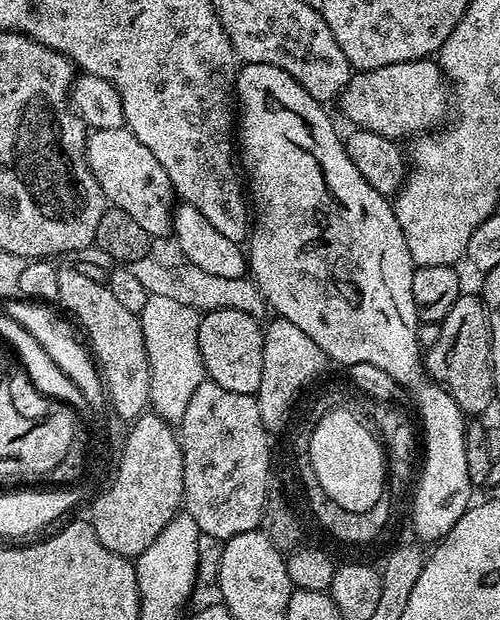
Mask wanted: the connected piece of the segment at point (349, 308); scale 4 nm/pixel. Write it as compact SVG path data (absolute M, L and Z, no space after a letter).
M242 64L236 72L236 108L240 113L236 120L236 136L240 141L240 164L248 181L248 192L252 197L253 207L256 209L256 219L253 221L252 231L248 237L249 275L262 292L267 305L273 311L275 308L278 316L288 318L288 322L300 326L300 330L304 330L304 334L308 334L308 338L312 338L312 342L316 342L316 346L320 346L322 353L333 363L335 360L338 364L349 366L356 362L372 362L372 366L380 366L380 370L392 374L392 378L396 378L398 384L408 389L409 395L410 392L414 395L414 400L418 403L418 416L422 419L420 444L422 448L426 447L426 457L423 460L421 457L420 460L422 473L418 476L418 489L414 492L414 532L422 540L437 542L443 536L447 536L452 526L456 526L456 522L460 522L460 518L472 504L472 499L470 500L472 485L468 478L468 461L464 455L468 420L460 410L460 406L456 406L452 394L448 394L426 375L424 352L418 343L420 321L416 314L416 306L412 306L412 274L416 265L408 250L408 242L404 242L404 230L400 230L400 222L396 222L394 205L387 197L380 194L380 190L372 190L372 186L364 182L364 174L360 174L360 170L356 170L356 162L348 158L343 137L341 135L338 137L338 132L334 129L329 114L326 113L327 109L319 104L316 98L312 98L312 94L308 94L308 90L300 86L300 82L284 74L284 70L267 64Z

